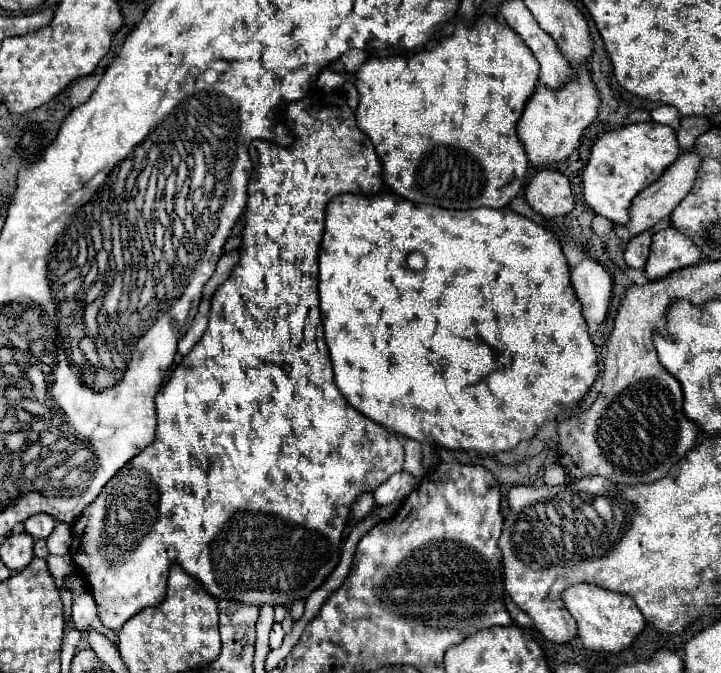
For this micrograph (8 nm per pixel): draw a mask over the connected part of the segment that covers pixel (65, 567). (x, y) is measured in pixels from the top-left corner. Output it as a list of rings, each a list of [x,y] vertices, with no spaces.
[[[49,554],[47,556],[47,564],[49,564],[49,570],[51,570],[51,574],[53,574],[53,578],[55,578],[59,588],[61,588],[63,574],[69,574],[69,572],[75,570],[71,554],[65,554],[65,556],[53,556],[53,554]]]

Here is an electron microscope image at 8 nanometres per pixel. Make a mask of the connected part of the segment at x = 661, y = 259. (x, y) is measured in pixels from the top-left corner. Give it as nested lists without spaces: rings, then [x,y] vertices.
[[[667,226],[657,230],[651,238],[651,254],[645,266],[645,274],[649,280],[659,280],[675,268],[693,266],[699,264],[699,260],[699,246],[689,240],[689,236],[685,236],[683,232],[677,232],[677,228]]]

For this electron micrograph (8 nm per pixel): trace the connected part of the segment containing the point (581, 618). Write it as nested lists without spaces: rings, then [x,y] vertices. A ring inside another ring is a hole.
[[[581,582],[581,584],[573,584],[573,586],[565,588],[565,592],[561,594],[561,600],[563,600],[565,608],[569,610],[569,614],[577,620],[579,636],[581,636],[585,648],[589,648],[589,650],[619,652],[619,650],[627,648],[633,642],[633,638],[645,628],[645,618],[643,618],[641,610],[637,608],[635,600],[621,592],[613,592],[613,590],[601,588],[597,584]]]

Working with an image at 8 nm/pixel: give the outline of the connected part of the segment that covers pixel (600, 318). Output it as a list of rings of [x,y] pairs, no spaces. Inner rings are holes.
[[[593,258],[581,260],[575,268],[571,268],[571,284],[575,294],[583,306],[583,316],[591,328],[597,328],[605,322],[613,282],[605,268]]]

